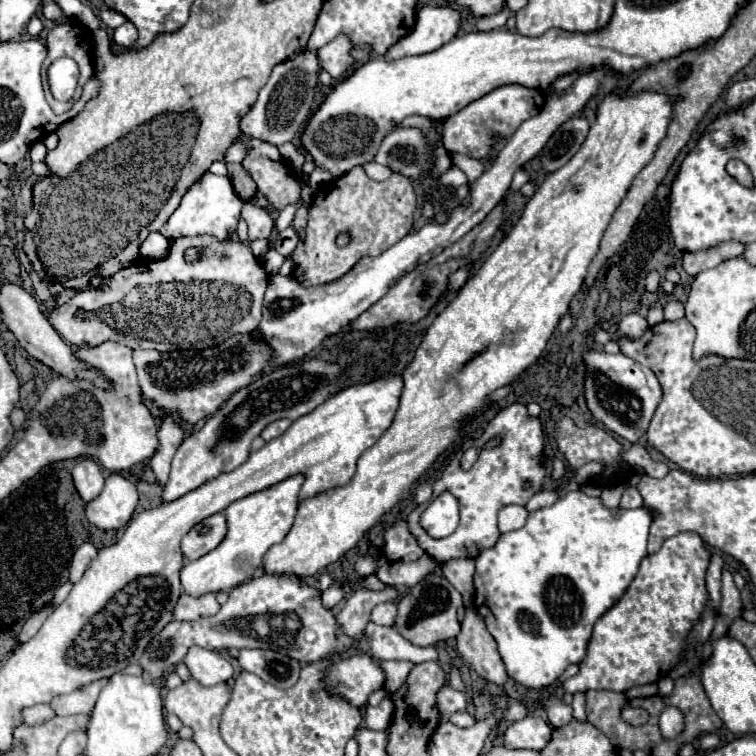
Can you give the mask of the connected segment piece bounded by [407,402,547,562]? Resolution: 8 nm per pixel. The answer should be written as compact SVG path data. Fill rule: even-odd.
M513 402L505 406L497 416L487 424L483 434L477 440L467 440L463 446L451 456L449 464L443 468L441 476L433 480L433 496L429 502L433 502L437 496L443 492L451 492L457 502L459 502L459 512L461 512L461 522L457 530L445 538L433 538L427 534L427 530L419 524L419 518L423 510L429 506L429 502L419 504L411 514L409 514L409 530L415 534L419 540L421 548L437 562L447 562L453 558L477 558L481 550L491 548L499 540L499 530L497 530L497 512L505 504L519 504L525 506L533 494L541 490L541 484L545 480L545 470L547 466L547 456L545 456L545 432L541 418L529 416L527 406L521 402ZM493 438L499 438L499 444L493 448L485 448L485 444ZM477 446L481 448L477 462L473 464L471 472L463 472L459 468L459 456L463 454L465 448ZM529 480L531 488L523 490L523 482Z

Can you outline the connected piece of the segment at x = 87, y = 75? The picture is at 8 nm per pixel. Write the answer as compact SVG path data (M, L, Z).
M67 20L63 24L57 24L49 34L47 34L47 58L43 64L43 70L47 70L47 66L61 58L73 58L79 66L79 82L77 82L77 90L73 100L77 100L83 92L85 82L91 80L93 76L93 34L89 28L77 26L73 20Z

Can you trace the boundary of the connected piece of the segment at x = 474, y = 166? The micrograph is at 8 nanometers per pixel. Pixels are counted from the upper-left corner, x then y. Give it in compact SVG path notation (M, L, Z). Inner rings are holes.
M453 154L451 158L453 158L453 164L467 174L469 182L473 182L475 178L481 176L481 172L483 172L483 162L481 160L473 160L471 156L461 156L461 154Z

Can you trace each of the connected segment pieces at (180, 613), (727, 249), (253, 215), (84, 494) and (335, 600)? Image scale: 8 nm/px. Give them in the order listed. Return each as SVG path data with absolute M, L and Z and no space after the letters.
M183 592L173 608L175 620L197 620L203 616L213 616L219 612L219 604L215 600L215 594L205 596L189 596Z
M723 242L709 250L703 250L703 252L687 252L687 254L683 254L683 270L691 276L697 276L703 270L715 268L717 264L739 256L743 250L745 250L745 246L739 242Z
M249 202L243 208L243 220L249 226L251 240L253 238L269 238L269 234L275 228L275 222L273 222L271 214L265 208L255 206L255 204L249 204Z
M81 458L75 464L71 474L73 474L73 482L75 482L77 492L81 494L81 498L85 502L89 502L89 500L93 500L95 496L101 494L105 478L103 478L99 464L93 458Z
M335 580L335 584L321 594L321 602L325 604L325 608L335 608L335 606L343 600L343 596L345 596L345 594L343 594L343 590L341 590L341 582Z

